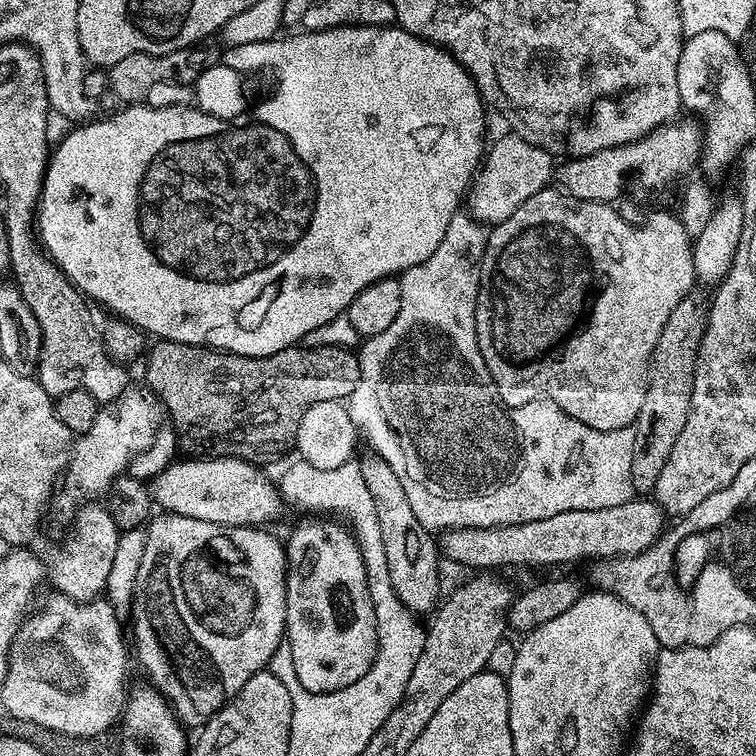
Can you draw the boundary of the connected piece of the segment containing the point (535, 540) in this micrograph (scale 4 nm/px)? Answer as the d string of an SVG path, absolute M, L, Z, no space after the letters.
M633 498L622 502L622 506L606 506L602 510L566 510L562 514L554 514L550 518L534 522L507 524L498 528L448 530L443 533L442 556L445 561L453 560L456 564L476 568L472 570L500 570L496 568L512 568L515 564L525 564L528 568L544 568L547 564L576 564L579 560L613 560L616 556L637 556L651 548L665 531L664 520L666 521L666 513L655 499Z

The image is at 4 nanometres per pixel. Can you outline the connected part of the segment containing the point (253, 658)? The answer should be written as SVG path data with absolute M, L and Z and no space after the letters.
M160 515L164 516L156 516L144 533L140 578L130 613L136 635L134 660L148 675L147 683L171 704L181 724L203 726L253 674L267 669L269 658L285 639L286 548L260 526L231 528L198 518Z

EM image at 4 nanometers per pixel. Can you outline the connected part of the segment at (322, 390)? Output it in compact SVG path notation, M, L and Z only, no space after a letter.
M162 340L153 343L153 348L148 352L148 361L144 364L144 380L147 391L160 401L163 409L172 418L171 427L176 433L177 441L186 438L192 424L194 414L202 414L208 418L218 416L214 408L228 408L236 418L236 430L226 430L226 438L218 434L216 446L222 452L236 452L236 457L248 464L264 466L267 460L280 456L283 452L292 452L298 434L298 422L310 406L318 402L338 400L347 401L358 386L360 377L360 357L351 348L335 348L322 346L321 348L305 348L293 346L286 350L278 350L278 354L269 356L239 356L233 352L221 352L214 348L206 348L198 344L183 344L173 340Z

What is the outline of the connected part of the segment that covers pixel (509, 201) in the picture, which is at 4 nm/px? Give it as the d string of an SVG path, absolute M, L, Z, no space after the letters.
M515 134L507 135L502 137L489 152L487 149L466 196L466 208L468 204L469 210L472 211L469 212L471 219L479 220L485 226L495 226L506 218L510 218L510 214L514 214L514 210L518 210L518 206L522 206L522 202L526 202L526 198L534 198L534 194L549 187L554 180L553 153L549 149L534 146Z

